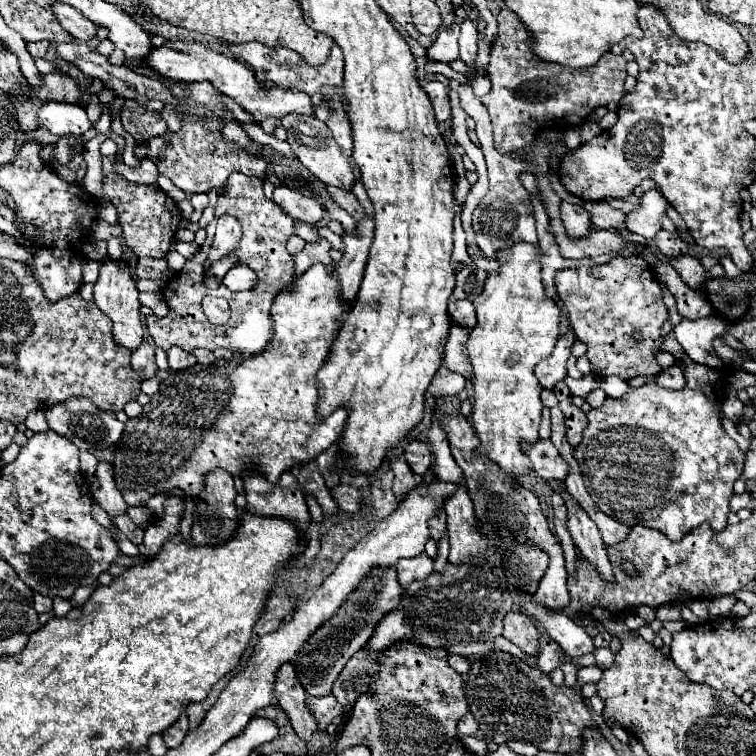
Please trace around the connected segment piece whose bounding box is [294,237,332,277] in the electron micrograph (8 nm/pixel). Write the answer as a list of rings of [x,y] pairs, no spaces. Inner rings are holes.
[[[324,237],[318,239],[318,241],[314,241],[314,243],[306,243],[304,249],[296,255],[296,273],[294,273],[294,277],[302,275],[314,263],[330,265],[332,263],[330,249],[332,249],[332,245]]]

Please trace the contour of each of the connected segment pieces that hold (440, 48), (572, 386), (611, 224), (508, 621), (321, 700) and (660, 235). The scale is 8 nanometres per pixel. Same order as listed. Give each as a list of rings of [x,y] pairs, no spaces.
[[[458,23],[444,27],[438,33],[438,39],[434,41],[434,45],[428,49],[428,57],[432,61],[442,61],[442,63],[450,63],[450,61],[458,59],[458,37],[460,37]]]
[[[586,375],[586,377],[582,377],[582,379],[566,377],[564,383],[568,385],[568,389],[570,389],[574,395],[580,395],[580,397],[586,397],[592,389],[598,389],[598,387],[600,387],[600,379],[594,377],[594,375]]]
[[[588,201],[584,207],[590,213],[596,229],[624,229],[626,213],[612,209],[606,201]]]
[[[506,613],[504,637],[530,655],[538,655],[538,629],[534,619],[526,613]]]
[[[334,695],[306,697],[306,703],[308,703],[320,729],[325,730],[336,716],[344,713],[344,707],[336,701]]]
[[[658,231],[654,237],[654,245],[660,249],[660,253],[664,253],[666,257],[680,257],[686,255],[688,251],[688,243],[684,243],[676,233],[668,233],[668,231]]]

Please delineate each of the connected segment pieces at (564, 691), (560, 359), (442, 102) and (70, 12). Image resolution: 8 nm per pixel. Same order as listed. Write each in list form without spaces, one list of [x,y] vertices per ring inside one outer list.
[[[490,653],[472,661],[472,669],[468,673],[466,683],[466,701],[476,717],[480,729],[498,745],[508,739],[528,741],[544,751],[556,753],[576,753],[584,745],[582,733],[586,729],[600,731],[592,719],[590,709],[584,705],[580,687],[586,683],[598,683],[602,677],[602,669],[582,667],[578,671],[578,679],[574,687],[554,685],[550,675],[542,673],[538,667],[528,667],[526,663],[504,655]]]
[[[568,327],[568,331],[558,339],[558,343],[556,343],[554,351],[550,353],[550,357],[536,365],[534,373],[536,373],[542,387],[554,389],[554,385],[566,377],[566,363],[568,363],[568,357],[572,353],[574,341],[576,341],[576,335]]]
[[[430,81],[424,85],[424,91],[428,93],[434,111],[436,111],[436,119],[438,121],[448,121],[450,119],[450,103],[448,103],[448,87],[438,83],[438,81]]]
[[[52,3],[52,11],[58,19],[58,23],[62,25],[62,29],[66,29],[72,37],[80,39],[80,41],[88,41],[96,35],[96,25],[92,21],[88,21],[80,11],[76,11],[72,5],[66,3]]]

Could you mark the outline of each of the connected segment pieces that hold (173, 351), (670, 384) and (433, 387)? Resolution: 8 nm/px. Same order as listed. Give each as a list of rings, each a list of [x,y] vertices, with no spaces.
[[[170,347],[168,349],[168,365],[172,371],[180,371],[180,369],[188,369],[190,365],[196,363],[196,357],[180,347]]]
[[[672,365],[668,369],[664,369],[662,373],[656,375],[656,383],[660,387],[668,387],[668,389],[682,389],[684,387],[684,375],[682,369],[678,365]]]
[[[442,365],[442,367],[436,371],[436,375],[434,375],[434,379],[432,379],[428,391],[430,391],[434,397],[458,395],[458,393],[464,389],[464,385],[466,385],[466,379],[464,379],[462,375],[454,373],[454,371],[450,371],[446,365]]]

